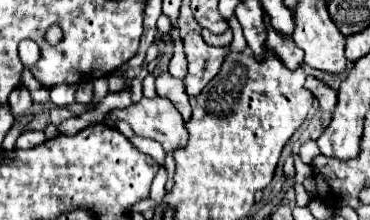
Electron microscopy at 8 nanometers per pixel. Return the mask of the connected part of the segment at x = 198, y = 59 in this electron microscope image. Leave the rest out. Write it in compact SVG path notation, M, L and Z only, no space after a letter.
M188 32L186 36L182 36L182 42L188 60L188 74L184 78L186 94L198 96L202 88L220 72L228 56L228 48L208 46L198 32Z

